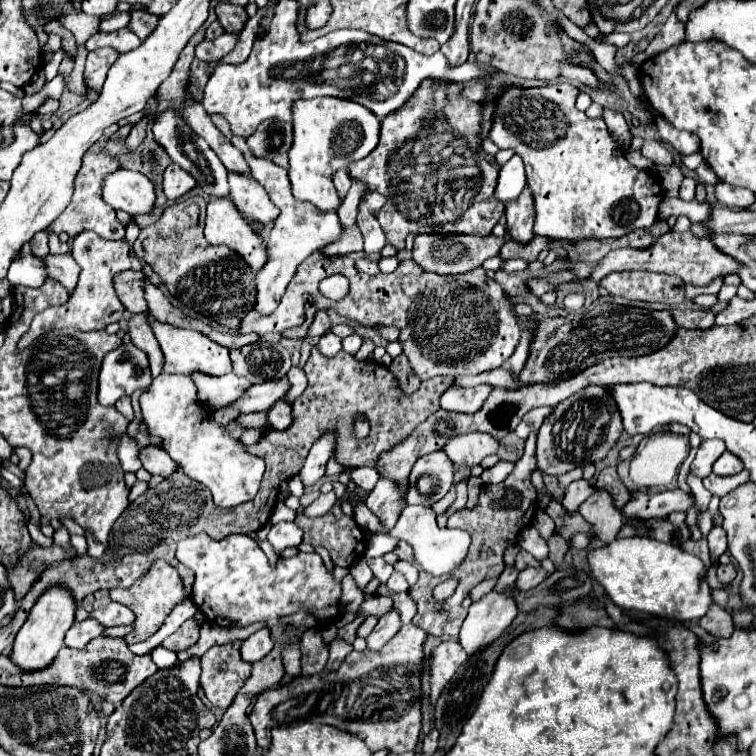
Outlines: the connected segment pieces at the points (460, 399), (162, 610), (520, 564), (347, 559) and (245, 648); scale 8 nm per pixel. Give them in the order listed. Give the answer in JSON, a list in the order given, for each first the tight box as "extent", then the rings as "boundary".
[{"extent":[440,384,492,414],"boundary":[[[480,384],[474,388],[458,388],[450,386],[442,396],[440,396],[440,408],[450,410],[450,412],[462,412],[462,414],[474,414],[480,410],[488,394],[492,392],[490,384]]]},{"extent":[110,562,186,644],"boundary":[[[156,562],[130,588],[126,588],[126,590],[122,590],[122,588],[110,590],[110,598],[116,600],[116,602],[120,602],[120,604],[126,604],[126,606],[130,606],[134,610],[134,614],[136,614],[134,630],[124,640],[128,644],[136,644],[136,642],[148,640],[162,626],[162,622],[166,620],[166,616],[172,612],[172,608],[186,598],[186,594],[184,594],[184,584],[182,584],[182,578],[178,576],[178,572],[172,566],[168,566],[166,562]]]},{"extent":[516,550,540,570],"boundary":[[[520,550],[518,552],[518,556],[516,556],[516,570],[524,570],[526,566],[534,566],[534,568],[538,568],[540,566],[540,562],[532,556],[532,554],[528,554],[526,550]]]},{"extent":[296,508,364,568],"boundary":[[[338,508],[314,520],[298,516],[296,526],[302,528],[306,544],[324,546],[330,552],[334,566],[348,568],[364,556],[364,532],[352,516],[344,516]]]},{"extent":[240,628,274,662],"boundary":[[[262,628],[262,630],[254,632],[248,640],[242,642],[240,652],[242,652],[242,658],[246,662],[258,662],[272,650],[272,646],[274,646],[274,640],[272,640],[270,630]]]}]

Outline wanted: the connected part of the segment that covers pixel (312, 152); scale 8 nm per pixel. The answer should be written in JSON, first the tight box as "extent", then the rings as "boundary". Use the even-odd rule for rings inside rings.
{"extent":[288,98,380,210],"boundary":[[[300,98],[292,104],[294,142],[288,152],[290,168],[288,178],[292,182],[292,194],[298,200],[306,200],[318,210],[338,210],[342,200],[332,188],[332,176],[348,168],[350,162],[366,158],[376,146],[380,136],[380,120],[374,114],[348,98]]]}

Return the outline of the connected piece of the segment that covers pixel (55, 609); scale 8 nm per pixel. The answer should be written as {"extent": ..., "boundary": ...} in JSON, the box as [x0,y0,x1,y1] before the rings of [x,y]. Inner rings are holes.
{"extent":[10,588,76,672],"boundary":[[[52,588],[46,594],[42,594],[42,598],[32,606],[28,620],[16,634],[10,660],[24,672],[38,672],[38,670],[50,668],[64,644],[66,632],[74,624],[74,610],[76,610],[76,604],[72,594],[68,594],[68,590]]]}

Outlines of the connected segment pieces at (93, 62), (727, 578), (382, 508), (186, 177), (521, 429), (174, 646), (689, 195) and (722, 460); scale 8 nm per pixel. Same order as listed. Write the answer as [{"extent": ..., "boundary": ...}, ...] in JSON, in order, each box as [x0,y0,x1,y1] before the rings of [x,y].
[{"extent":[84,48,120,92],"boundary":[[[98,48],[88,54],[86,70],[84,70],[84,84],[90,92],[100,92],[106,80],[106,68],[110,68],[118,60],[120,52],[114,48]]]},{"extent":[718,564,736,584],"boundary":[[[720,564],[718,566],[718,580],[722,582],[722,584],[730,584],[732,580],[734,580],[734,576],[736,576],[736,568],[734,568],[734,564]]]},{"extent":[366,480,406,532],"boundary":[[[378,480],[378,484],[366,496],[366,506],[370,508],[370,512],[374,512],[380,518],[382,528],[386,532],[394,526],[402,506],[406,504],[406,502],[398,502],[398,498],[402,498],[398,486],[386,480]]]},{"extent":[164,164,196,200],"boundary":[[[170,164],[164,170],[164,194],[168,200],[176,200],[196,186],[194,178],[182,170],[178,164]]]},{"extent":[516,406,554,438],"boundary":[[[552,406],[530,410],[530,412],[524,416],[524,420],[518,424],[516,434],[518,434],[520,438],[526,438],[530,432],[536,432],[536,430],[542,426],[542,422],[546,420],[546,416],[550,416],[550,414],[552,414],[552,410],[554,410]]]},{"extent":[162,618,200,652],"boundary":[[[190,618],[190,620],[186,620],[174,634],[170,634],[170,636],[162,642],[162,646],[168,648],[168,650],[182,652],[182,650],[186,650],[186,648],[190,648],[190,646],[194,646],[194,644],[198,642],[198,632],[200,632],[198,622]]]},{"extent":[679,177,697,201],"boundary":[[[685,177],[680,186],[679,197],[686,201],[695,199],[697,182],[689,177]]]},{"extent":[712,452,744,476],"boundary":[[[724,452],[724,454],[714,462],[714,468],[712,468],[712,472],[714,472],[716,476],[732,476],[732,474],[738,474],[738,472],[742,472],[742,470],[744,470],[742,462],[740,462],[734,454],[730,454],[730,452]]]}]

